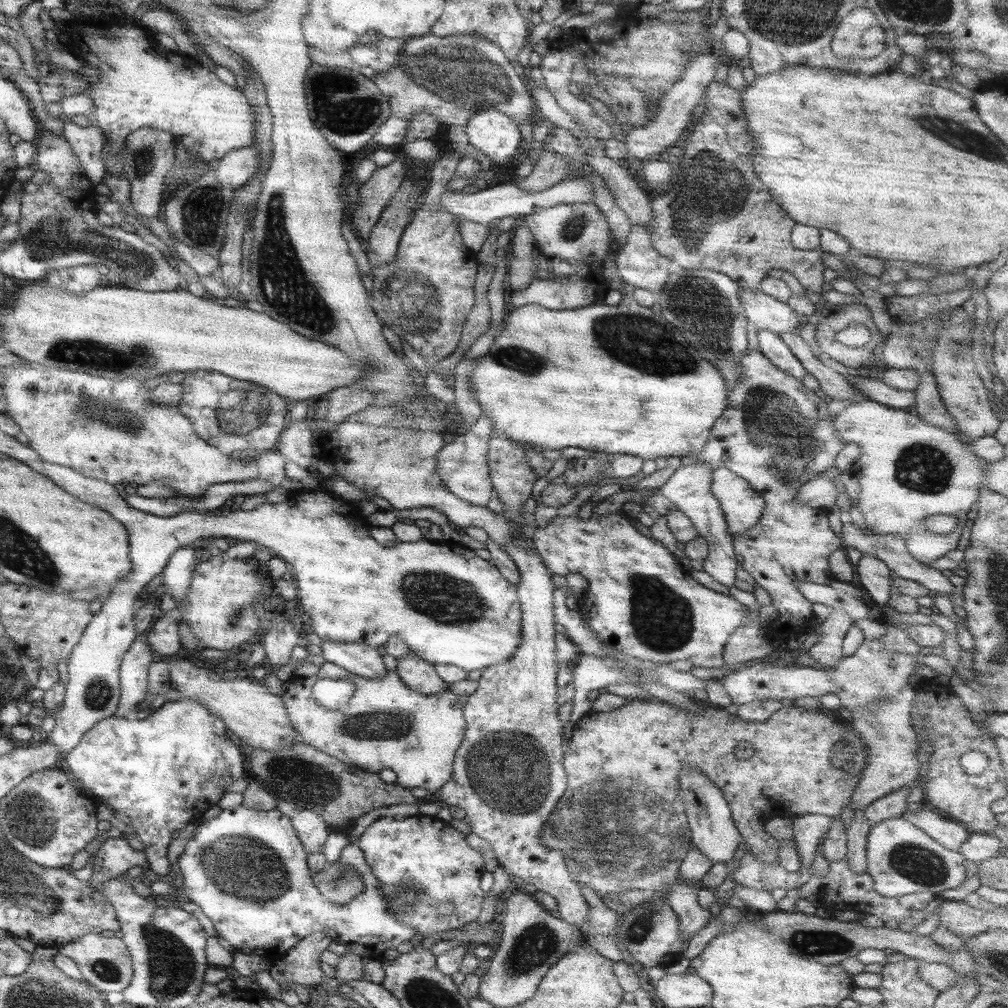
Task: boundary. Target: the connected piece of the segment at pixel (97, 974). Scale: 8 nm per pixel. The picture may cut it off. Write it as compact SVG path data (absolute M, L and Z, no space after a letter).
M88 933L74 942L58 947L58 953L71 958L80 969L82 978L104 996L110 992L123 993L133 977L133 964L124 941L114 934Z

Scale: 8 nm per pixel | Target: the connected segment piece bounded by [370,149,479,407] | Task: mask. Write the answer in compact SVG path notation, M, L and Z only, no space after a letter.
M452 149L442 155L440 159L436 159L429 177L425 181L425 188L422 190L422 207L418 212L413 213L410 224L407 224L404 229L395 260L383 264L383 266L371 266L374 278L370 302L372 302L373 311L384 326L394 331L400 339L405 338L406 342L409 342L410 346L422 355L429 376L424 379L427 394L436 403L440 402L442 407L455 402L455 390L444 379L446 378L446 370L439 369L437 364L440 360L448 358L460 342L464 322L476 300L475 282L479 269L476 253L464 246L460 232L460 221L457 221L453 214L437 207L440 195L447 191L448 182L455 178L459 160L460 158Z

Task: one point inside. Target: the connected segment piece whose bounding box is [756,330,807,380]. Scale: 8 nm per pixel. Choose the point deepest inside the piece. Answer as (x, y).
(772, 346)

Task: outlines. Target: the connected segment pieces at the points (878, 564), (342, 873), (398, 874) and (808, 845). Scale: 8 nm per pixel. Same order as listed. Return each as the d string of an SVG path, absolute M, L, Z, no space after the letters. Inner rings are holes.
M863 555L854 570L858 573L858 580L860 580L862 588L870 594L874 604L884 610L887 609L892 587L888 566L874 556Z
M339 859L329 863L326 870L313 874L313 883L330 902L343 905L362 892L363 884L353 868L340 866Z
M418 812L405 818L381 817L369 825L357 840L371 873L379 882L391 915L424 938L474 922L481 913L484 892L480 889L479 882L486 872L484 859L479 851L468 845L465 837L450 822L438 819L436 815L426 816ZM439 902L450 902L453 909L441 915L435 909Z
M804 814L804 816L792 819L792 827L801 866L811 867L815 851L819 850L823 838L832 827L831 817L821 814Z

